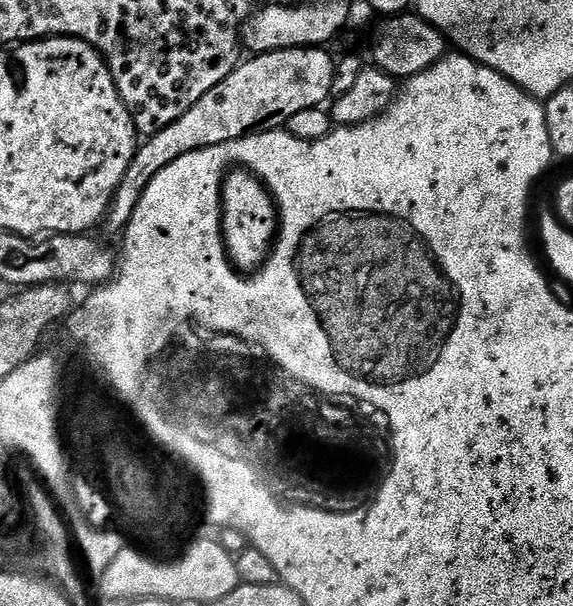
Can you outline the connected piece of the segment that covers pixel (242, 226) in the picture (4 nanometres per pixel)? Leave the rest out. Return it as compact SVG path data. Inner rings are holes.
M230 170L221 190L221 229L229 262L238 272L253 273L272 252L279 228L276 205L269 191L249 170Z

